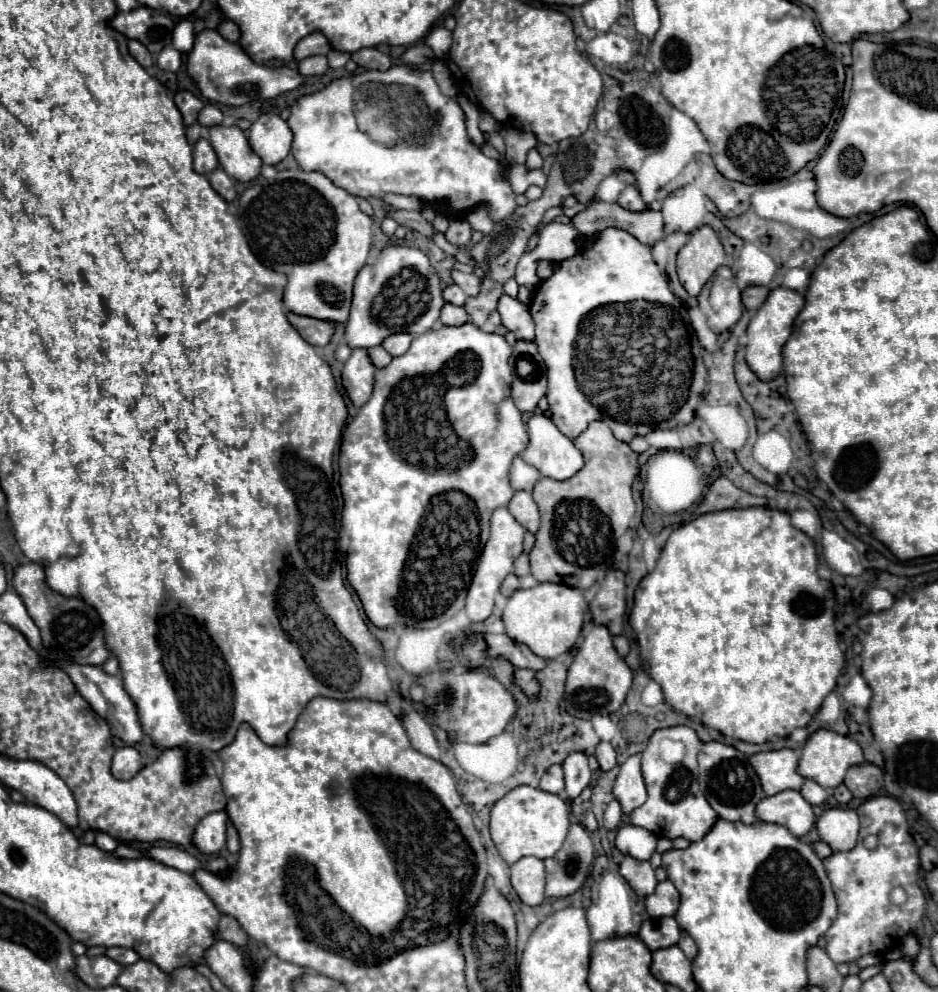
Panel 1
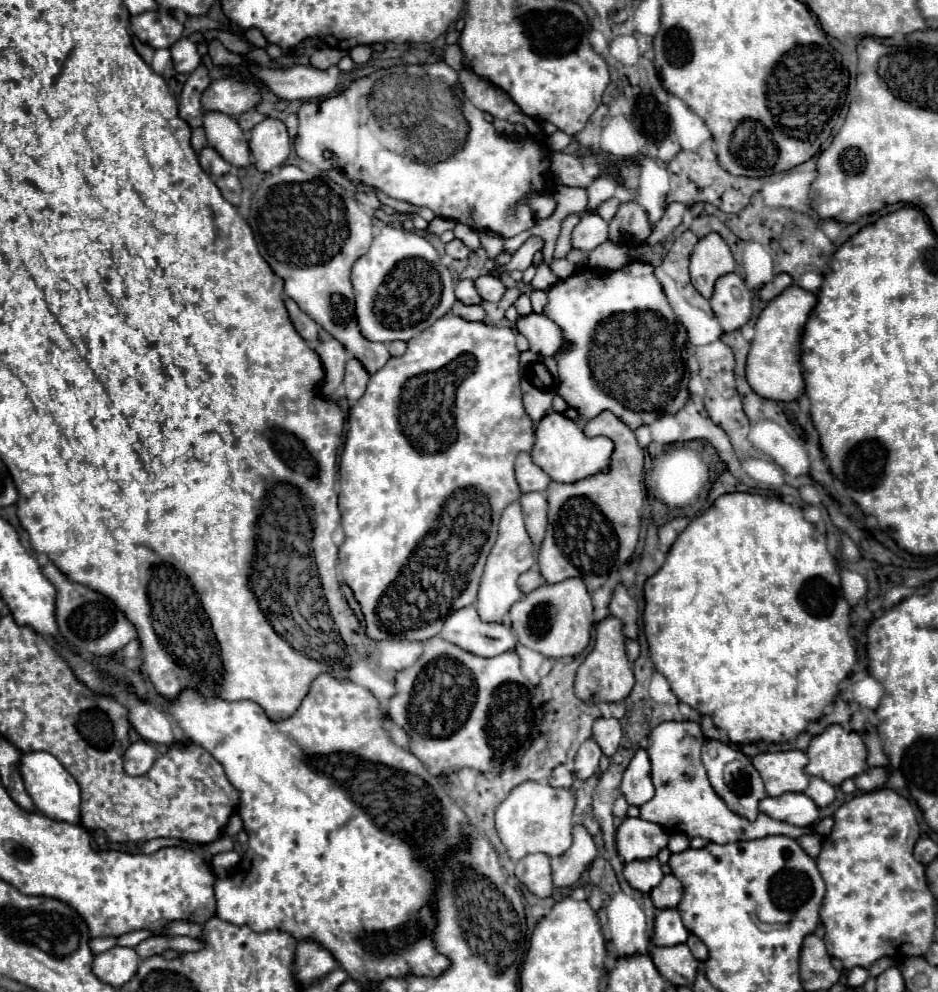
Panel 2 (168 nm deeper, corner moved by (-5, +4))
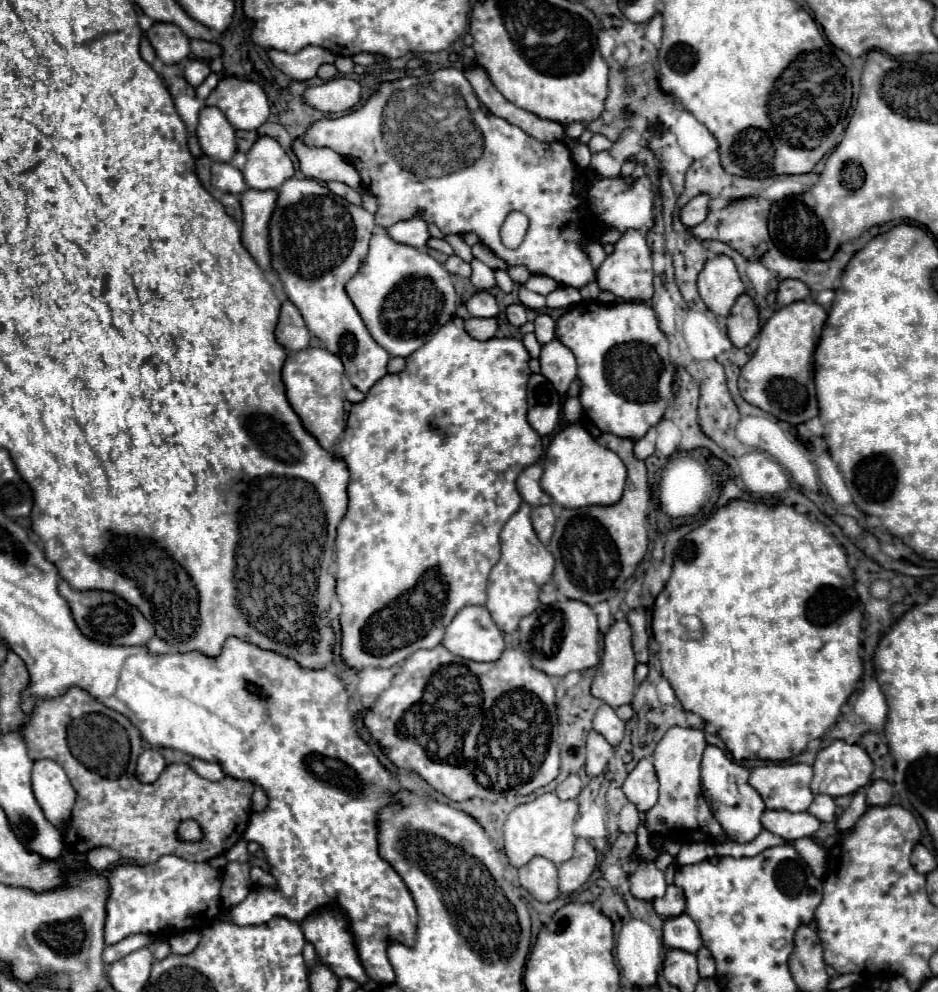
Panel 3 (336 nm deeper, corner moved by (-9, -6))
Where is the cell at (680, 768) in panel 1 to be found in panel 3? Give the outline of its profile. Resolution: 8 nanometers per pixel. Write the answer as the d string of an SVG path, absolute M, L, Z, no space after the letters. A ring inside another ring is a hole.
M673 726L665 732L653 752L653 766L659 778L659 802L647 812L647 830L677 842L727 842L727 834L713 816L711 804L703 796L701 756L707 742L701 730Z

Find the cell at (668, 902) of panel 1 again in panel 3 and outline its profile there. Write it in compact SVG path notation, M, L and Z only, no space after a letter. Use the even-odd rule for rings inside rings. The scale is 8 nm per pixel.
M669 886L663 898L653 900L655 912L663 918L671 918L671 916L679 916L685 910L685 896L683 890L677 886Z

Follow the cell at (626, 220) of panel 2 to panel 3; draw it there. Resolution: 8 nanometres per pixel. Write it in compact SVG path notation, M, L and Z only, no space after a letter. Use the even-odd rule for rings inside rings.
M625 230L615 242L613 252L603 260L597 270L597 284L601 290L613 292L621 300L649 300L653 296L653 262L651 248L647 246L645 234L641 230Z

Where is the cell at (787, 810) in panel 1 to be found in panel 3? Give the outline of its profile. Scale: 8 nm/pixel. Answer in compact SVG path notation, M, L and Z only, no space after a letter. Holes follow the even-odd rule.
M765 810L761 822L765 830L785 840L799 840L805 836L813 836L821 824L809 812L789 812L789 810Z

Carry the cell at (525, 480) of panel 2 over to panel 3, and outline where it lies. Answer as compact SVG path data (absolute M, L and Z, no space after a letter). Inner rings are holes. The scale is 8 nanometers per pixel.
M531 464L517 476L517 490L519 490L523 502L527 502L529 506L551 504L551 500L553 500L539 484L541 474L543 474L543 468L539 464Z

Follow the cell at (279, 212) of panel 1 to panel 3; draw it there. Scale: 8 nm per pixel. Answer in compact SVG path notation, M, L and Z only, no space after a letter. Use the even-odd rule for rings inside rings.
M289 178L283 182L277 194L277 206L269 220L271 266L283 284L283 292L299 308L307 328L323 342L329 352L335 352L335 356L339 356L349 382L361 392L367 392L375 382L379 382L387 374L389 354L367 332L357 308L345 292L345 284L357 274L357 270L367 258L369 240L375 230L375 220L373 214L369 214L365 208L349 202L333 202L333 196L317 202L317 196L323 192L327 192L327 188L319 186L317 192L317 186L305 186L305 178Z

